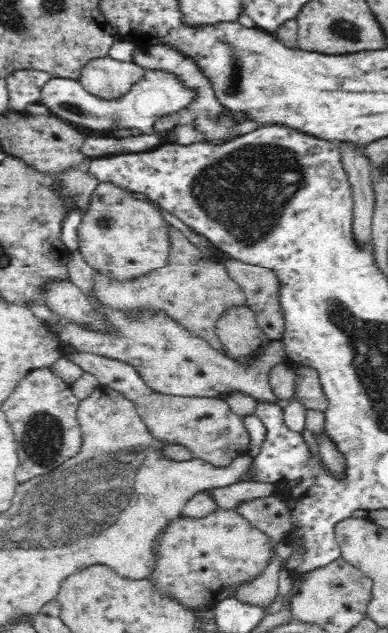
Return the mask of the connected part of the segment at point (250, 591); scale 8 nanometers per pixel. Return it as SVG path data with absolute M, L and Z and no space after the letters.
M272 545L272 550L274 550L274 557L270 559L264 573L260 573L254 581L242 583L242 587L238 587L237 598L242 603L257 605L264 612L278 599L276 595L280 593L278 590L278 573L281 569L281 559L274 545Z

